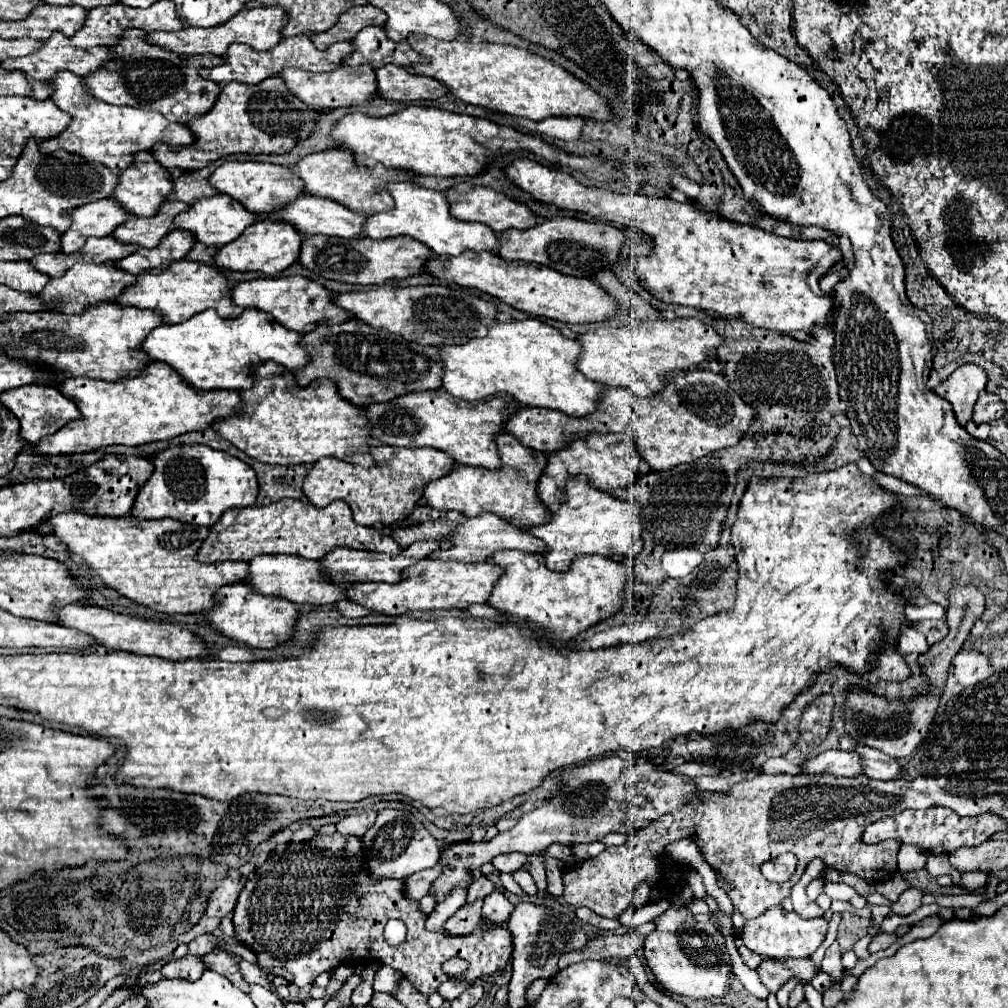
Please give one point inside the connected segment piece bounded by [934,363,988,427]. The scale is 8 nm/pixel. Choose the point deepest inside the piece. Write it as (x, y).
(962, 388)

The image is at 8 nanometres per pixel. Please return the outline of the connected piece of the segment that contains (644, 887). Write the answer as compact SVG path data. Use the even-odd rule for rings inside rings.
M640 883L640 887L636 887L632 891L632 903L636 909L644 906L648 900L650 892L648 891L648 883Z

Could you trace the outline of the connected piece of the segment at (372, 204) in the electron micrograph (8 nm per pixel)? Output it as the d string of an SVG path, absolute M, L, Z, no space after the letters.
M328 149L328 151L320 151L320 153L310 153L306 157L302 157L292 171L304 181L304 193L314 195L314 197L324 197L324 199L332 199L344 207L348 207L354 213L362 213L362 215L372 215L378 211L388 211L392 209L392 197L386 191L376 191L382 183L386 181L394 181L394 179L412 179L412 175L404 173L404 171L392 171L388 167L360 167L352 161L350 151L344 149Z

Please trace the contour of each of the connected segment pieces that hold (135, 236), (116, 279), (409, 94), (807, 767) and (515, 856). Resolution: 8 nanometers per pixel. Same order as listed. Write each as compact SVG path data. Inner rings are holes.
M164 201L154 217L130 217L116 227L112 237L120 243L156 247L160 239L174 229L174 217L184 209L188 209L188 205L182 201Z
M76 263L72 265L62 277L50 279L50 283L44 287L44 291L38 293L40 301L46 305L54 305L56 311L62 313L80 313L86 309L86 305L96 305L102 301L110 301L128 285L134 283L134 275L124 273L112 265L92 265L92 263Z
M380 67L376 69L376 95L390 101L432 101L448 93L448 89L436 79L412 75L406 67Z
M824 751L802 765L804 773L828 773L834 777L854 777L862 773L860 759L854 751Z
M504 853L504 855L496 855L496 859L492 859L492 865L498 871L506 871L506 873L518 871L524 863L526 863L526 855L522 855L522 853Z

